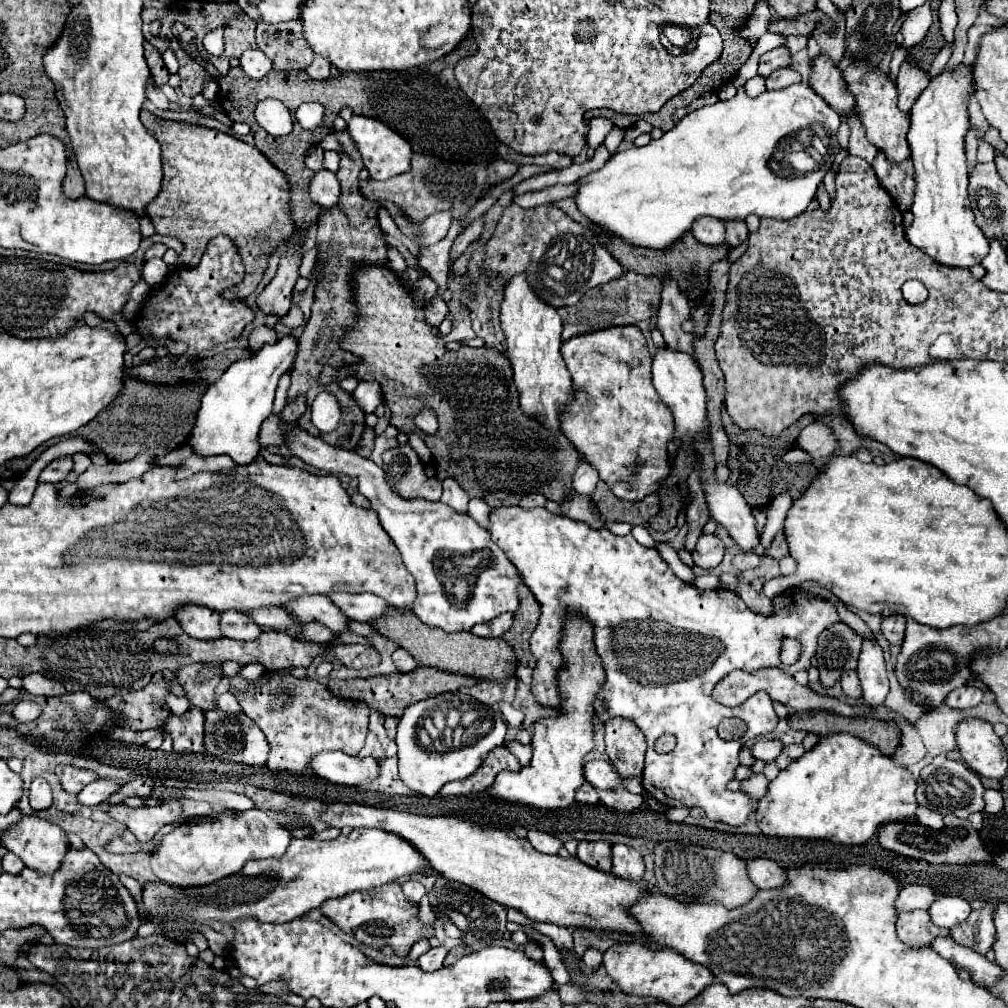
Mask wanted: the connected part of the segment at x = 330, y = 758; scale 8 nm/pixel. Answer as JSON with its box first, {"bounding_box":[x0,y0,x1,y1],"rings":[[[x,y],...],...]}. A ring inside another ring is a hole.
{"bounding_box":[311,751,379,787],"rings":[[[329,751],[311,761],[315,775],[337,785],[357,787],[379,777],[379,763],[373,757],[355,757],[343,751]]]}

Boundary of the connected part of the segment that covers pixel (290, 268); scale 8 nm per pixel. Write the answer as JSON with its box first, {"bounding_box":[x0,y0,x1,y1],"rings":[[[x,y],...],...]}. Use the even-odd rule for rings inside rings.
{"bounding_box":[257,247,301,315],"rings":[[[293,247],[287,249],[287,253],[283,255],[283,259],[279,263],[277,275],[257,297],[257,303],[265,313],[285,315],[289,311],[291,293],[293,293],[295,281],[299,279],[299,271],[297,271],[301,265],[299,253],[301,253],[301,249],[293,249]]]}

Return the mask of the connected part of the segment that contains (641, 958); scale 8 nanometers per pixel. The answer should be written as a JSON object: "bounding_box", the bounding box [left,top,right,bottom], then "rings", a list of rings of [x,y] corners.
{"bounding_box":[603,941,713,1007],"rings":[[[639,941],[615,943],[603,953],[603,965],[609,977],[621,987],[621,991],[637,997],[653,997],[673,1007],[681,1007],[713,983],[713,975],[711,971],[707,971],[707,967],[691,963],[689,959],[683,959],[683,955],[677,955],[677,951],[671,949],[653,951]]]}

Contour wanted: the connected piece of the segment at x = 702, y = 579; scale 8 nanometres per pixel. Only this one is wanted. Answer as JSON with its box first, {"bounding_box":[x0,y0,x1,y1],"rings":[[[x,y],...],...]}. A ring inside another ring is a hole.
{"bounding_box":[692,575,719,589],"rings":[[[704,575],[695,578],[692,583],[699,589],[716,589],[719,586],[719,578],[715,575]]]}

